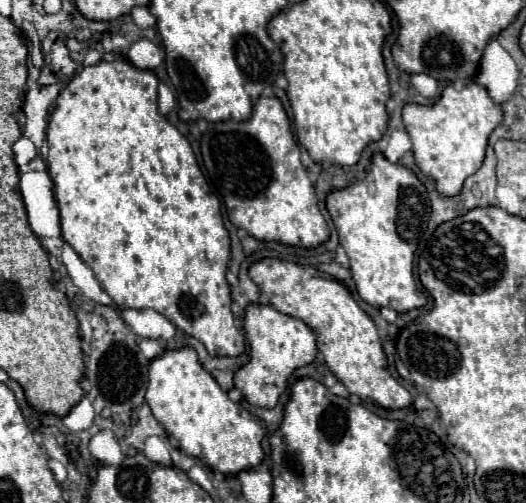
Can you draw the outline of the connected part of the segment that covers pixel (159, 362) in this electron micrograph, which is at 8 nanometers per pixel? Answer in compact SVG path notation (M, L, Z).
M191 346L169 348L151 360L145 400L159 424L177 438L179 448L187 456L199 458L205 466L223 474L237 474L263 460L263 420L253 418L243 406L229 400L227 392L221 390L217 380L199 364Z

